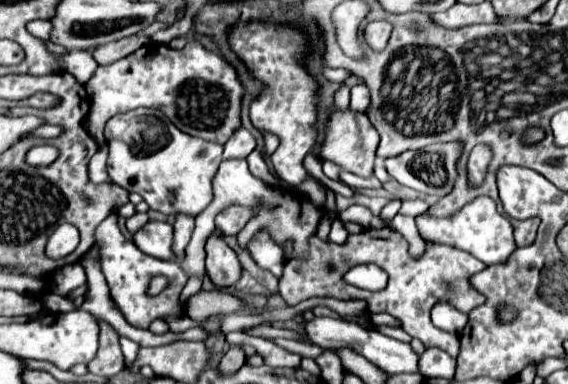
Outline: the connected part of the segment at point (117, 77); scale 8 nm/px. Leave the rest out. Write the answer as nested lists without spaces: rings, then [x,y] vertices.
[[[196,38],[188,40],[182,50],[172,50],[166,44],[146,44],[126,58],[98,66],[86,82],[86,90],[92,98],[88,132],[98,144],[104,142],[104,124],[112,116],[140,106],[158,108],[182,132],[218,144],[226,144],[242,126],[240,108],[246,88],[236,68],[216,52],[204,48]]]

